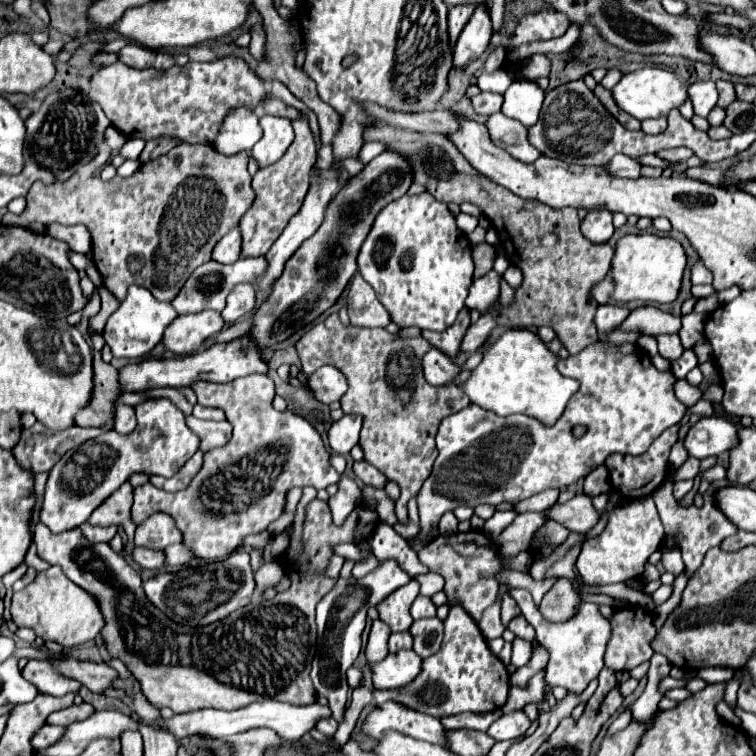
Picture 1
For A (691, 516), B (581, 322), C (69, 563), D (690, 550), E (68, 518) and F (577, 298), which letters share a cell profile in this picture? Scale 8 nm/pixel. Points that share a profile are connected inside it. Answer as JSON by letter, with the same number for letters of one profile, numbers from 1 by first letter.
{"A":1,"B":2,"C":3,"D":1,"E":4,"F":2}

